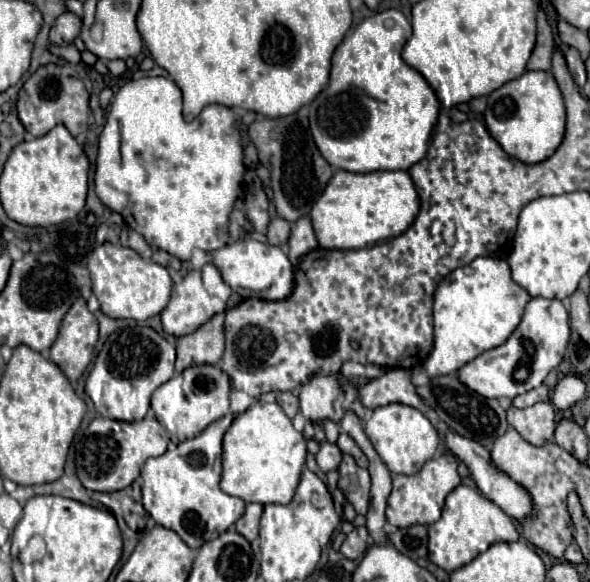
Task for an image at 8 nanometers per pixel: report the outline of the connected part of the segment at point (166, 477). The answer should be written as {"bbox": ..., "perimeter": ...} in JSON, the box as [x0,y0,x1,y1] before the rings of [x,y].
{"bbox":[141,414,245,550],"perimeter":[[[233,414],[215,420],[201,434],[185,440],[157,458],[149,458],[141,470],[141,503],[147,514],[163,528],[181,536],[181,540],[197,550],[205,542],[217,538],[233,526],[245,512],[241,498],[229,496],[219,488],[221,478],[221,438],[231,426]]]}

